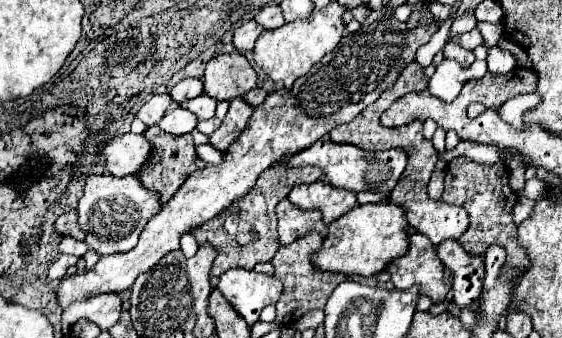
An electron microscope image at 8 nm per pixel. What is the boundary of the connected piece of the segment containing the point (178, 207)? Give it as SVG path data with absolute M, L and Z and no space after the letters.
M388 16L360 28L354 34L346 34L338 42L338 48L314 64L310 72L300 76L290 90L268 94L268 98L254 110L246 132L242 132L242 136L224 152L224 162L220 166L206 166L194 172L174 198L144 226L134 250L102 256L92 270L62 278L56 286L58 306L66 310L74 302L82 302L98 294L120 294L130 288L138 274L148 272L162 256L180 248L182 234L198 228L228 208L236 198L250 192L260 172L274 162L308 148L332 128L354 120L366 106L374 104L380 94L396 82L402 68L414 60L418 46L426 44L434 32L436 24L408 30L394 16Z

